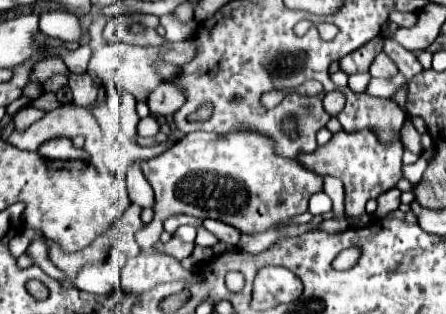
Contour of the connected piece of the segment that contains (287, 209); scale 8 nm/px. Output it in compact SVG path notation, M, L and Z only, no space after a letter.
M235 130L227 136L219 136L213 132L191 132L185 134L175 146L171 146L167 152L163 152L157 158L141 162L141 170L151 184L155 192L155 220L145 226L145 230L137 232L137 244L143 248L137 258L127 260L121 276L121 288L125 292L143 294L151 290L157 284L173 282L173 280L185 280L191 284L193 272L185 270L175 258L167 258L153 252L153 244L159 242L159 236L163 232L163 220L171 214L189 214L199 220L213 218L221 220L225 224L231 224L241 234L253 234L253 232L265 232L271 230L277 224L287 224L289 218L299 216L307 212L309 196L323 190L323 178L307 168L303 168L295 158L285 158L275 152L275 144L269 136L261 136L255 130Z

